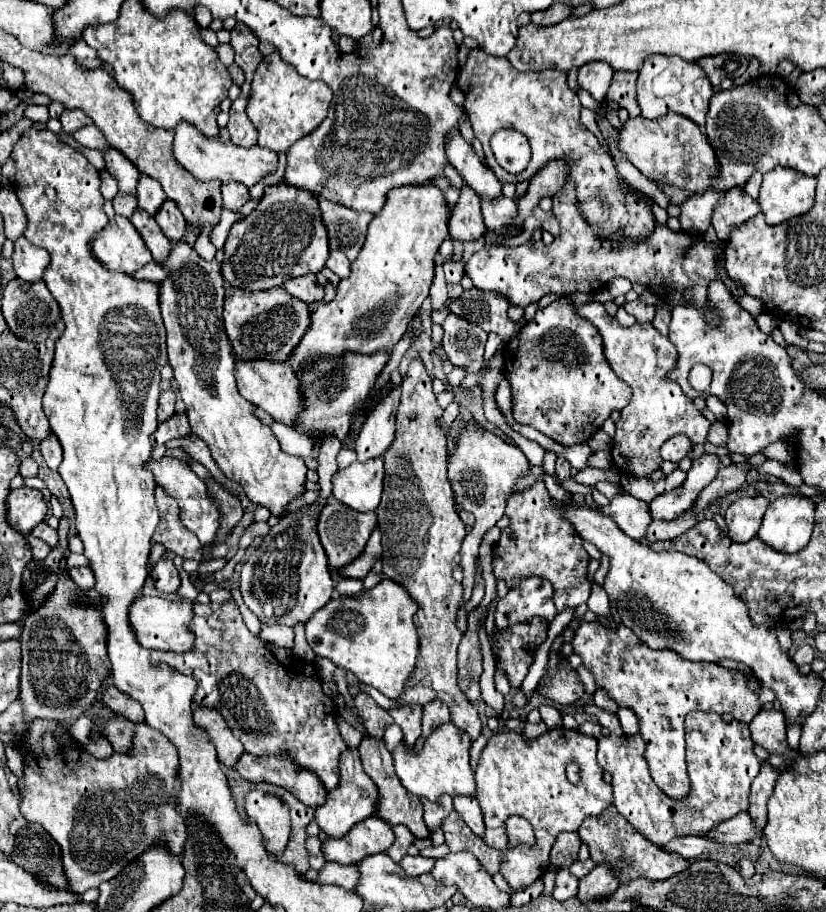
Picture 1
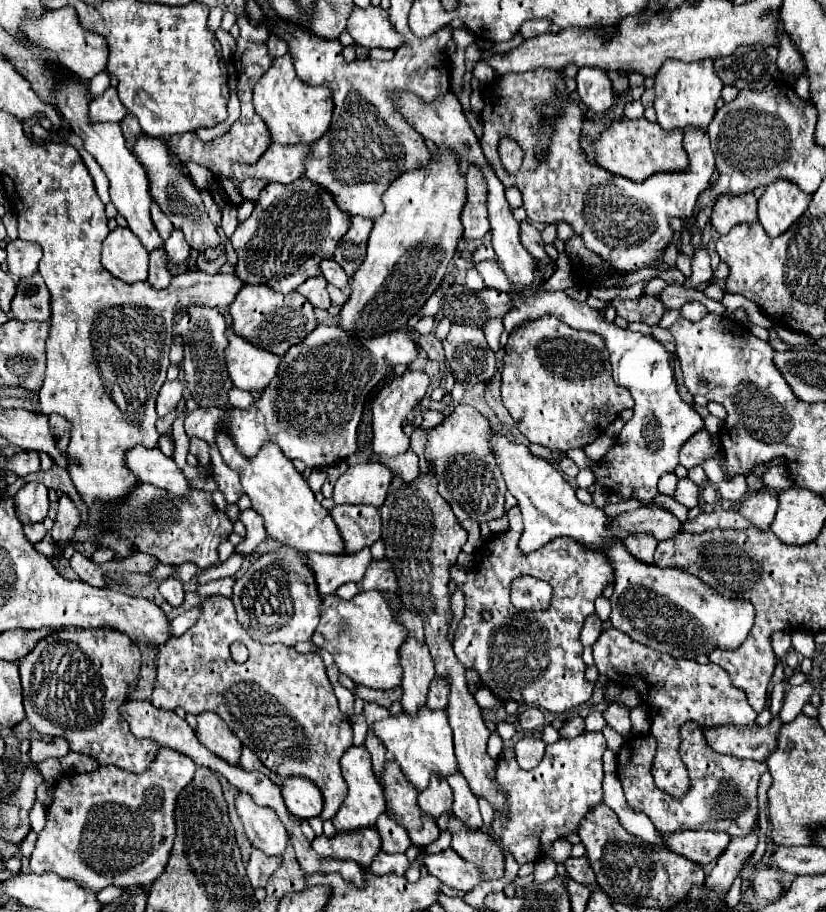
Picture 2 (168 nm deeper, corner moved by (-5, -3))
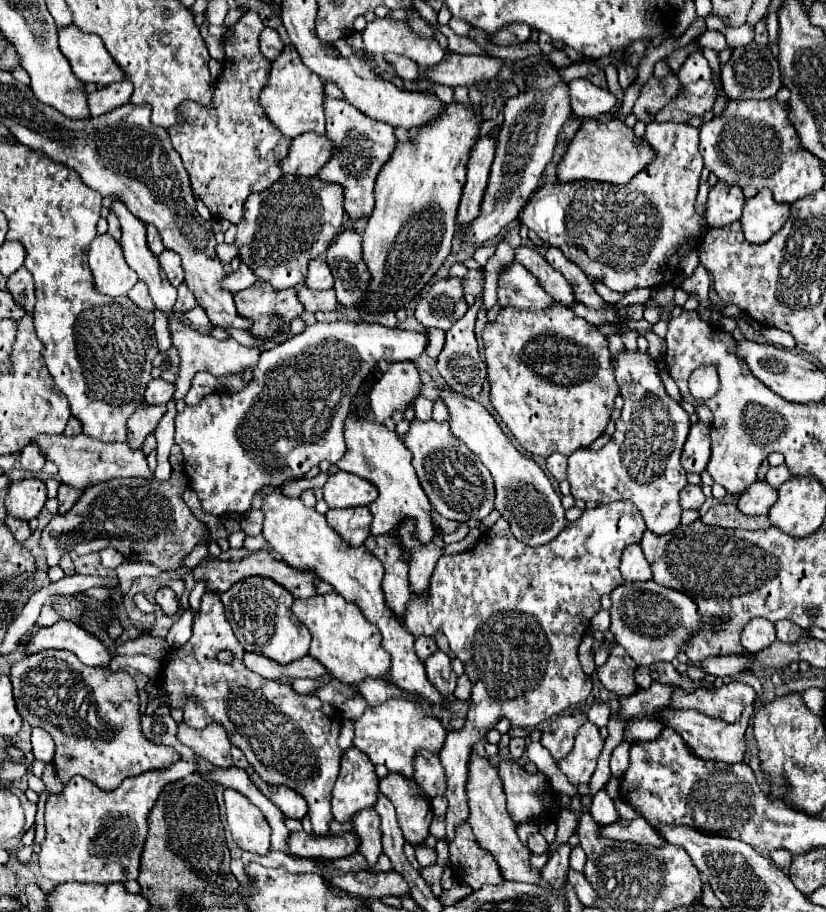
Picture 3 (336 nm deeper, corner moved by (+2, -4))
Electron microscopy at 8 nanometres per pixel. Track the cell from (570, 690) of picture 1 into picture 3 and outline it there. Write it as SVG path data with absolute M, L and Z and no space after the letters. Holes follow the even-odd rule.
M626 501L586 509L578 521L570 523L568 529L560 533L560 537L542 547L526 547L512 535L508 521L498 519L470 551L442 555L438 559L430 579L428 601L410 597L406 629L412 635L434 635L436 631L442 631L448 637L452 653L464 663L464 671L472 681L468 719L460 731L448 733L444 749L438 755L448 779L446 843L452 841L456 827L468 819L464 785L468 777L468 755L474 743L502 717L510 719L514 727L536 727L570 705L584 701L592 691L592 681L582 673L578 663L578 645L582 643L582 635L590 629L590 620L600 611L600 597L624 581L618 569L624 547L638 543L644 531L646 525L640 511Z

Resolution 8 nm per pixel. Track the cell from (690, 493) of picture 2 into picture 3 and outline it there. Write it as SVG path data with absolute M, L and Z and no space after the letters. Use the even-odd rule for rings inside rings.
M686 485L680 491L680 503L684 509L700 509L704 501L706 501L706 497L704 497L700 485Z

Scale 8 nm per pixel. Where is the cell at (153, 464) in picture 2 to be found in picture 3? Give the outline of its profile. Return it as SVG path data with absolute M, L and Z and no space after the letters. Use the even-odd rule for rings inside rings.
M48 433L34 437L30 443L36 443L40 447L40 453L44 453L46 461L58 465L60 481L74 489L86 489L90 485L118 477L142 477L148 481L156 479L154 471L148 467L144 451L132 449L128 443L102 443L88 435L66 437L66 435L48 435Z

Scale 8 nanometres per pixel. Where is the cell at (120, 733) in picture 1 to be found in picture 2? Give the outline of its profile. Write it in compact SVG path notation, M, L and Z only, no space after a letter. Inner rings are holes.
M59 628L41 640L21 662L19 662L21 682L23 682L23 706L31 726L45 736L63 736L71 752L79 752L97 760L99 766L117 766L133 774L141 774L149 768L151 760L161 750L153 740L135 738L123 716L119 716L119 706L127 702L129 692L137 688L139 680L139 648L123 632L101 628Z

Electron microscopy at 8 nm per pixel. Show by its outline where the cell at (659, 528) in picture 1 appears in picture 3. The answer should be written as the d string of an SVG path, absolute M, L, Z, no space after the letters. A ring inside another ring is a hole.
M716 503L706 511L702 521L706 525L728 527L728 529L768 529L770 527L768 517L748 517L740 513L740 509L734 503Z

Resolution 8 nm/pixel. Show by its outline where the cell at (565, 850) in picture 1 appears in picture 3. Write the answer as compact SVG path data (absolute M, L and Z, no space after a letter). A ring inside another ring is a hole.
M534 833L528 837L528 849L534 853L534 855L542 855L546 849L548 849L548 843L544 839L542 833Z

